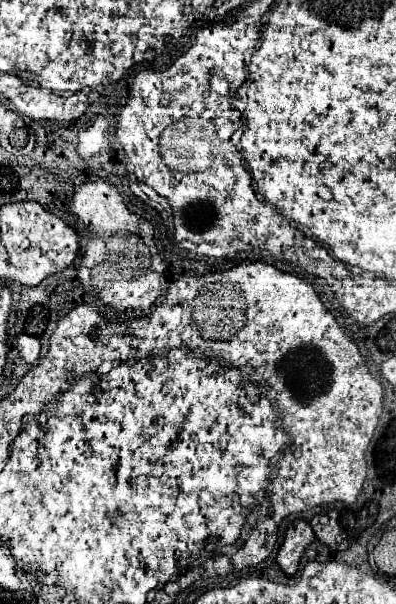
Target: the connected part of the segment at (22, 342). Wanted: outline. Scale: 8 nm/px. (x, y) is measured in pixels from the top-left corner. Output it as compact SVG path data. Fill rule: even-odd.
M19 335L17 349L25 363L35 363L39 357L39 351L41 351L41 343L39 343L39 339L35 339L31 335Z

